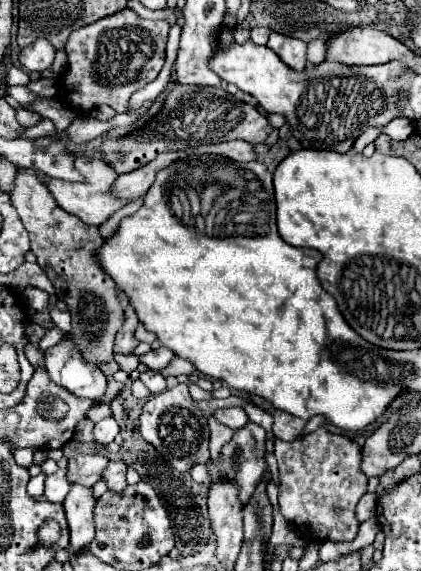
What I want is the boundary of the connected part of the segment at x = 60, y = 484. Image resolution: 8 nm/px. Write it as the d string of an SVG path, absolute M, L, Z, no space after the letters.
M63 456L59 461L57 461L59 466L58 472L56 474L50 474L46 476L46 492L44 496L52 502L64 502L68 490L70 490L70 484L66 482L66 476L64 472L67 472L68 458Z

